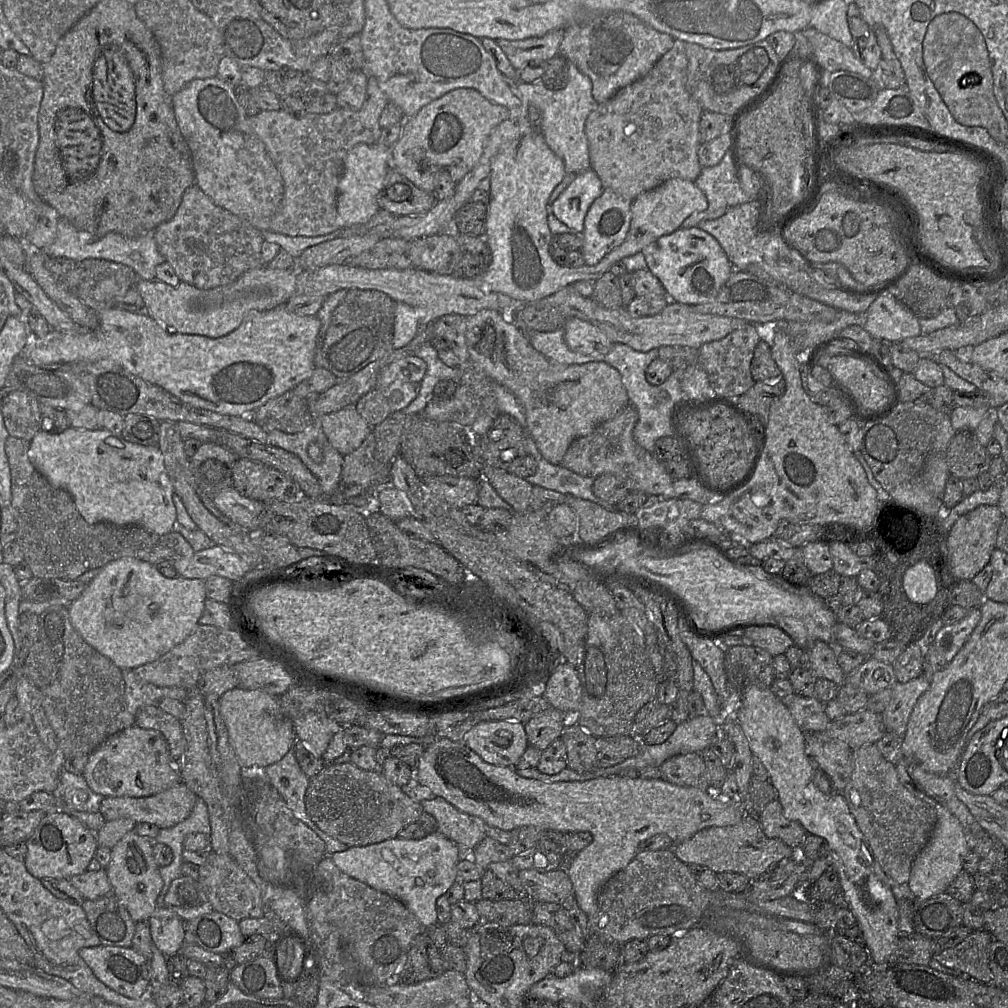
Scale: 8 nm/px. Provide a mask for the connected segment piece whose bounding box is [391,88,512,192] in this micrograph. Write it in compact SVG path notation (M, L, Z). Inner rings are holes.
M473 88L454 89L422 107L415 116L406 118L399 139L391 147L391 166L427 192L434 192L436 186L446 181L458 184L479 162L492 130L511 115L508 108L491 102Z

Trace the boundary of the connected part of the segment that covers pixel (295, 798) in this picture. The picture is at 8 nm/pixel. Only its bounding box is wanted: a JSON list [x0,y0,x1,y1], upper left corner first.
[258,745,349,855]

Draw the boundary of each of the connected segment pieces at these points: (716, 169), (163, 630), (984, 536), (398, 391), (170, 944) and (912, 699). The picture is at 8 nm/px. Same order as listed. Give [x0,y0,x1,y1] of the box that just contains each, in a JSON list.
[[681,149,761,228],[69,557,206,669],[939,505,1004,586],[354,381,420,428],[148,907,184,957],[881,676,931,736]]

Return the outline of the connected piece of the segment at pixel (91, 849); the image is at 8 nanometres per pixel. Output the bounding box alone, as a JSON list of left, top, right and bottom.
[25,810,98,880]

